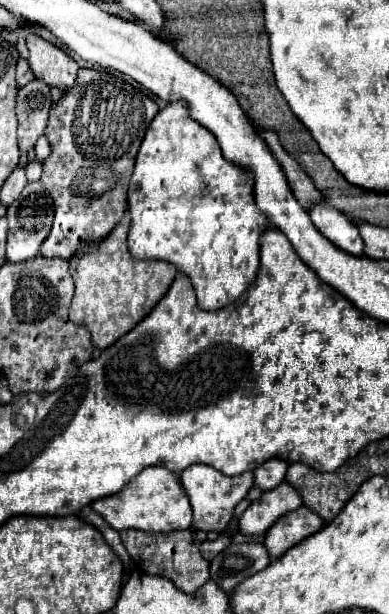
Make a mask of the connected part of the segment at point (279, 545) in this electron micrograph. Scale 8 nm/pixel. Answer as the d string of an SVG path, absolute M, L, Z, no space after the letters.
M298 507L280 517L264 535L264 545L272 559L278 559L302 539L314 535L324 527L324 521L308 507Z

